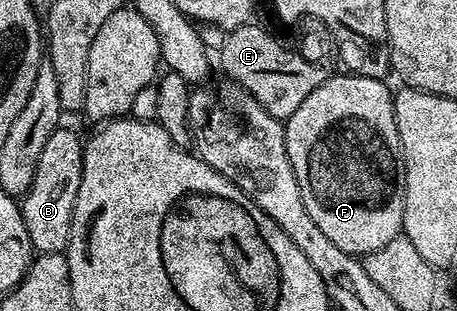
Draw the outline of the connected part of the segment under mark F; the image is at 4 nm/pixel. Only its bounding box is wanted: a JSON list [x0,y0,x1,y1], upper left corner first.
[285,74,406,258]

